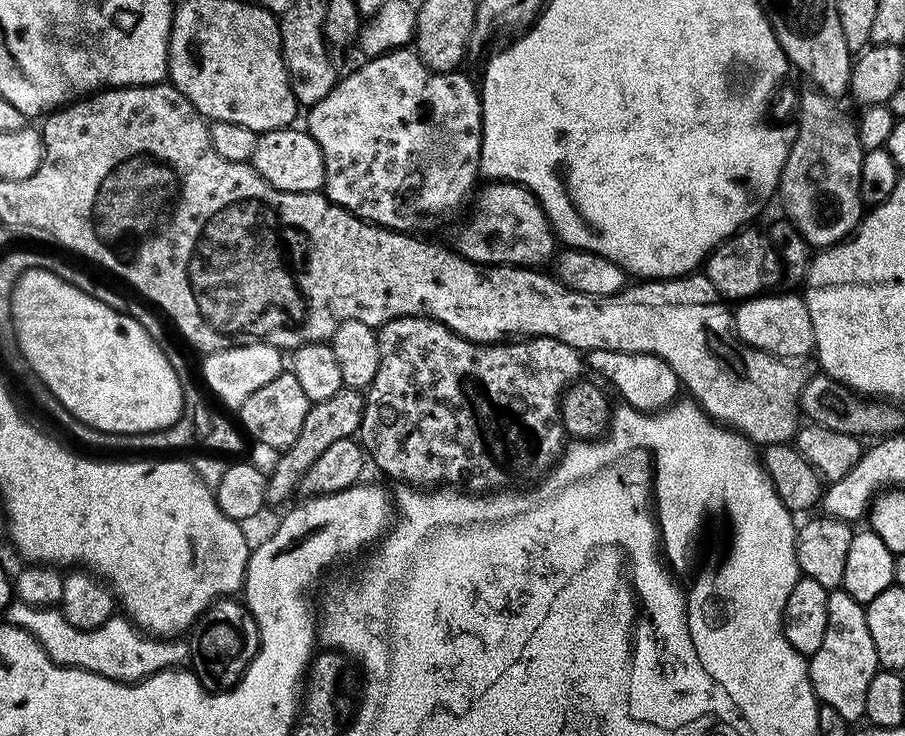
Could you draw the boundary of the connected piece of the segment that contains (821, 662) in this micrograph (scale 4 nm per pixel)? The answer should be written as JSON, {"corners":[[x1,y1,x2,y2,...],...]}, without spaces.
{"corners":[[848,600,845,608,838,602,830,603,830,618,826,622,826,638,822,646,808,660,808,677,816,692,816,699,825,709,833,708,844,720,865,719,866,692,880,668,873,625,868,625,869,613,865,605]]}

